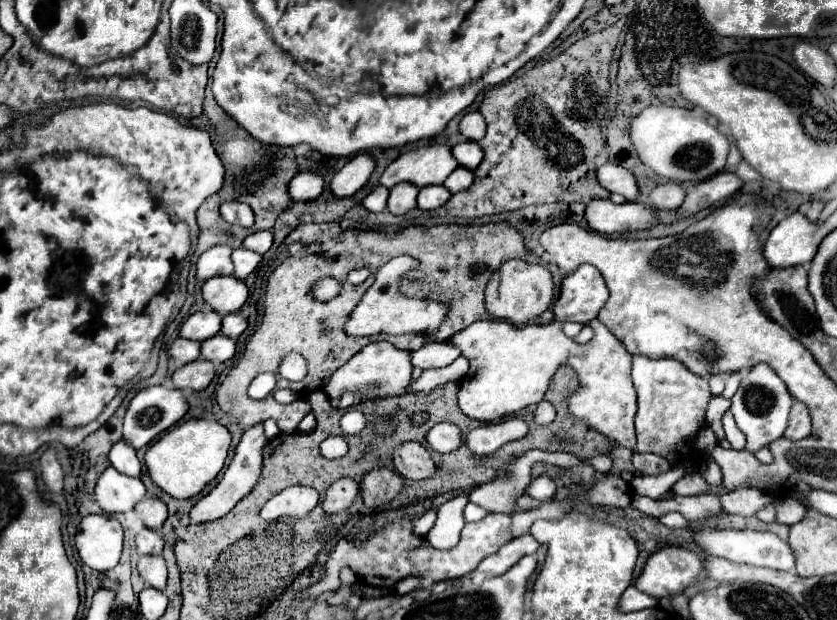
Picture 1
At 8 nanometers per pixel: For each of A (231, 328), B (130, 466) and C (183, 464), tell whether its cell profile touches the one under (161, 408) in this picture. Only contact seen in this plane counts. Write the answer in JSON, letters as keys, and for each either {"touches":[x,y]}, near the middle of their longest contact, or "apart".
{"A":"apart","B":{"touches":[129,444]},"C":{"touches":[169,428]}}

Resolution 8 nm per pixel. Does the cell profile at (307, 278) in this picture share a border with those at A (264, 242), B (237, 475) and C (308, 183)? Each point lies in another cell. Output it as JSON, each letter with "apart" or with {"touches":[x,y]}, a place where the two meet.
{"A":"apart","B":{"touches":[253,425]},"C":"apart"}

